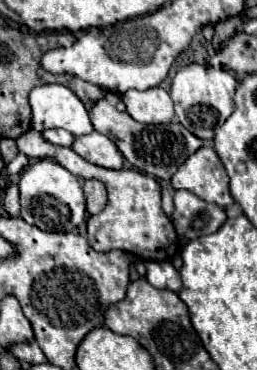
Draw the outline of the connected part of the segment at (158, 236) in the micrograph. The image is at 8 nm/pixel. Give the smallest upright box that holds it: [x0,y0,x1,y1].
[17,129,181,261]

